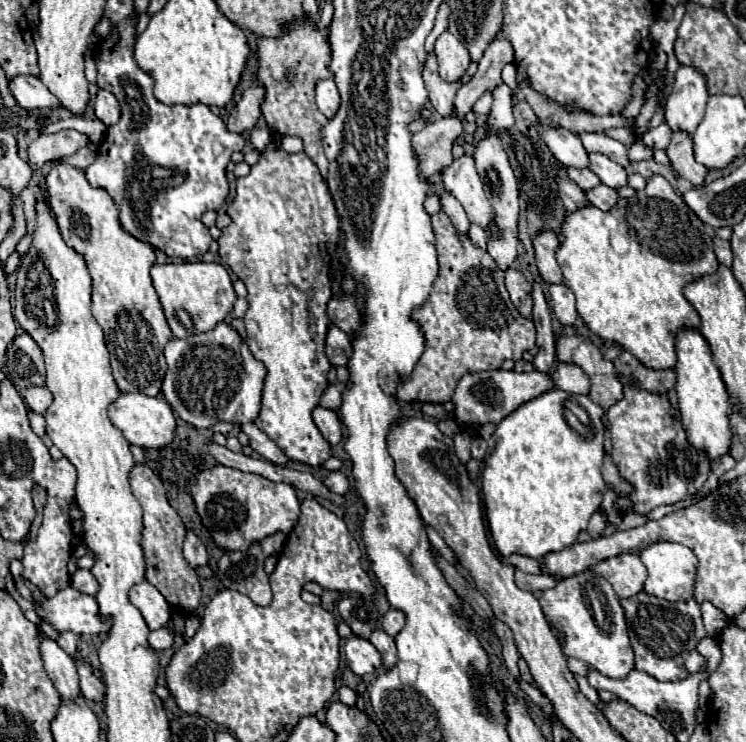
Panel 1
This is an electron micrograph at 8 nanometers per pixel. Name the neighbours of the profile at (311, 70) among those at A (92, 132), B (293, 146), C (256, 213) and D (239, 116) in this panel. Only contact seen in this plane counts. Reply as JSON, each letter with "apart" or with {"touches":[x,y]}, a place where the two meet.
{"A":"apart","B":{"touches":[296,136]},"C":{"touches":[314,164]},"D":{"touches":[263,98]}}

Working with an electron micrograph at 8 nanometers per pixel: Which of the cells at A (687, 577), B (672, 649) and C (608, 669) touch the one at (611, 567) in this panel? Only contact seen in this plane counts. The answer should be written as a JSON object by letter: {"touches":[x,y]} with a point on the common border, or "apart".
{"A":{"touches":[646,571]},"B":{"touches":[632,595]},"C":{"touches":[607,581]}}

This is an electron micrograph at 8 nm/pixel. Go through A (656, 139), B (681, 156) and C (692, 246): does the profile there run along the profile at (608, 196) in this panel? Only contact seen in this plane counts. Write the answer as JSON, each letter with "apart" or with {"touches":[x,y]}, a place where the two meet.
{"A":"apart","B":"apart","C":{"touches":[602,209]}}

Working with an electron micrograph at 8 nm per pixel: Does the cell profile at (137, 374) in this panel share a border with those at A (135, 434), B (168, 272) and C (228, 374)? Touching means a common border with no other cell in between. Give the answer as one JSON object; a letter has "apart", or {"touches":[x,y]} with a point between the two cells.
{"A":{"touches":[141,393]},"B":{"touches":[160,301]},"C":{"touches":[166,365]}}

